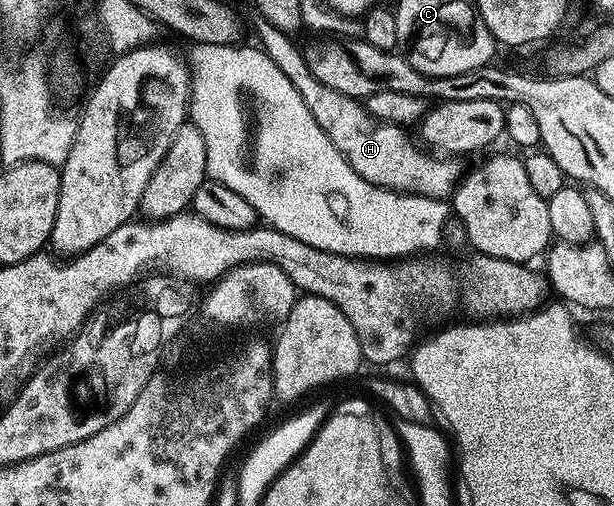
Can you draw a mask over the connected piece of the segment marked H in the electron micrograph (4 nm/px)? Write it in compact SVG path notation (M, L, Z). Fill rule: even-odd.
M258 17L257 38L262 50L275 64L279 64L279 72L295 84L295 92L303 96L303 104L307 104L307 112L315 116L315 124L327 132L331 144L339 148L339 152L367 180L376 186L386 186L389 190L400 190L411 194L423 194L428 198L448 199L456 190L458 182L463 177L463 169L456 157L438 156L428 149L422 148L416 141L408 138L406 131L400 126L392 126L390 122L378 122L365 112L360 101L343 92L335 92L325 84L319 84L315 76L307 68L304 55L292 42L294 40L288 33L269 24L267 20Z

